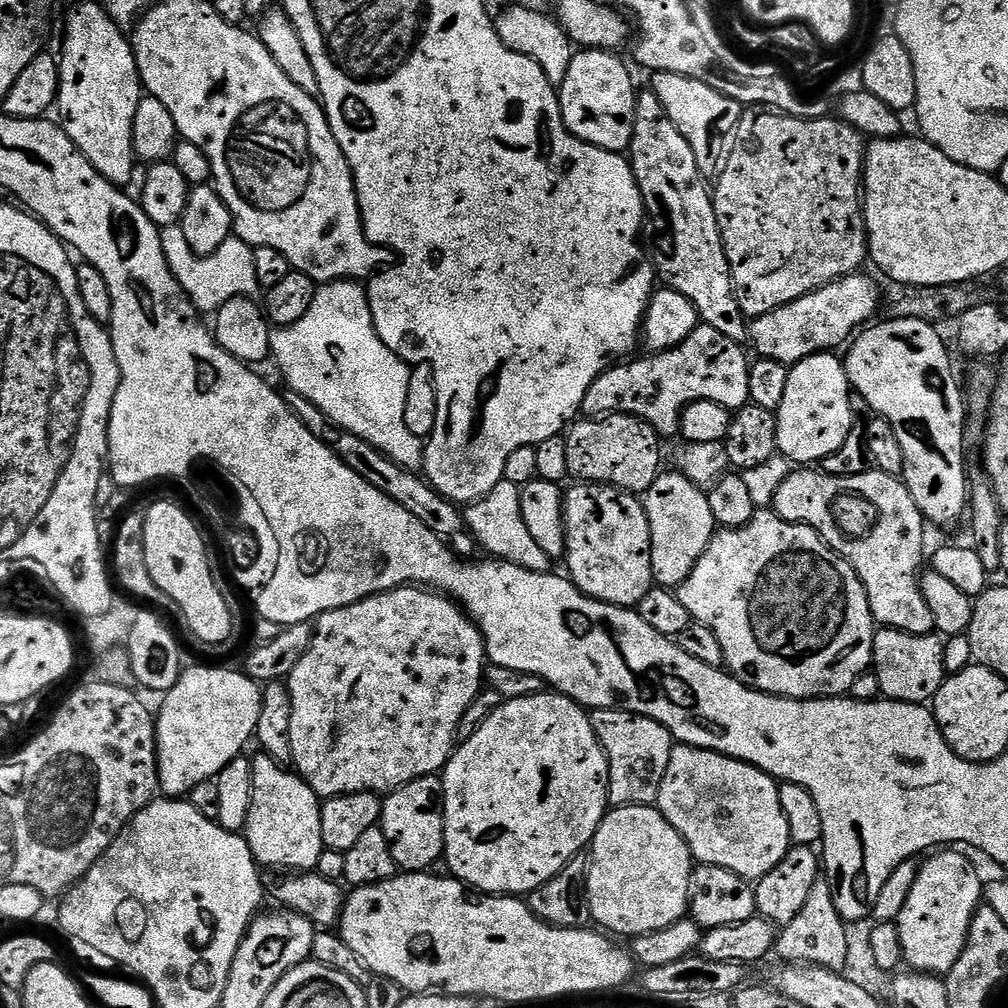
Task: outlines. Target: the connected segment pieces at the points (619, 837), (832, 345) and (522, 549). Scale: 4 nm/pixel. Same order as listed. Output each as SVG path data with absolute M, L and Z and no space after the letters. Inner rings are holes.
M612 808L598 826L590 845L586 901L591 919L600 923L597 925L605 933L617 932L620 936L628 936L627 938L645 936L685 919L689 911L688 891L692 889L693 867L692 851L678 830L666 822L659 808Z
M864 275L843 276L770 314L755 317L748 326L748 339L751 347L756 347L755 355L791 366L802 362L802 358L836 350L844 339L847 341L857 329L867 325L876 311L881 311L881 285Z
M501 480L489 496L482 497L464 512L464 521L477 545L483 551L485 548L489 557L506 558L514 566L535 572L547 572L553 567L554 561L543 550L538 550L538 542L530 538L530 530L526 530L526 522L522 522L520 488L517 485Z

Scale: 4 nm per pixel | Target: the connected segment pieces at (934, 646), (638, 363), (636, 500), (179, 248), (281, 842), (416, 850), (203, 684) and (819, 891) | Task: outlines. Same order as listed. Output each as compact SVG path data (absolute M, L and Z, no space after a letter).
M877 627L872 647L872 668L881 693L903 704L927 705L938 694L946 679L945 641L939 635L919 636L897 628Z
M701 323L700 327L693 330L678 346L665 352L644 354L641 360L632 358L627 362L614 364L605 370L601 376L594 378L594 382L590 382L590 390L586 390L586 398L580 407L581 413L588 418L613 416L615 412L630 414L645 420L656 431L657 436L661 438L675 437L679 433L680 419L686 406L690 406L694 402L699 400L718 402L729 410L742 408L749 403L750 374L748 369L750 356L747 356L744 351L742 345L726 338L726 334L722 334L719 330L714 330L714 326Z
M576 482L571 486L573 488L569 492L567 489L563 493L564 554L569 572L567 575L577 590L586 593L591 600L600 600L619 608L635 609L654 586L650 558L650 524L641 497L609 484Z
M179 226L163 229L162 250L166 254L166 262L178 278L182 290L192 299L192 304L201 314L214 314L223 304L230 302L235 296L248 296L248 280L250 284L250 249L241 240L230 239L222 242L218 250L209 256L199 256L190 250L186 242L186 234L182 234Z
M263 754L251 757L254 790L250 818L243 830L257 865L268 870L288 868L289 873L310 872L326 851L320 821L321 797L295 771Z
M439 775L423 776L398 790L387 793L383 797L384 809L380 815L379 827L386 834L386 842L390 842L390 854L394 854L394 862L401 873L426 872L435 860L444 855L444 782Z
M185 667L176 685L163 693L155 722L160 792L165 797L187 797L198 782L215 780L248 743L253 743L264 693L257 681L240 672L232 668Z
M821 878L814 882L810 898L806 898L802 911L794 917L794 922L779 929L775 955L780 955L784 962L792 966L815 966L843 973L848 964L848 928L849 925L838 914L838 906L834 906L827 880Z

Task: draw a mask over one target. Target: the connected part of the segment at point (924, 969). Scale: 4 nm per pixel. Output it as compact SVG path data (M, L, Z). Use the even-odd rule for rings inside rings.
M960 850L937 851L932 854L937 856L929 855L927 857L929 860L920 864L920 873L918 878L914 878L914 886L910 886L906 906L902 906L902 914L894 922L898 930L898 938L902 938L904 964L913 972L931 973L940 978L952 969L954 962L958 962L966 946L970 922L985 899L985 881L980 881L975 866L962 853L956 851Z

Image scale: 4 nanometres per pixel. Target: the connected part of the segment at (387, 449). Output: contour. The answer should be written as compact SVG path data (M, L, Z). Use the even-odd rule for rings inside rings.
M334 280L330 284L321 284L317 287L316 297L310 306L310 310L306 310L306 314L297 324L291 328L281 328L274 336L274 361L280 367L280 372L284 375L284 380L288 383L287 387L293 392L302 394L302 398L306 398L310 402L314 402L314 406L318 406L318 410L322 410L328 417L339 426L344 428L350 434L358 434L358 438L362 438L366 442L370 442L370 446L374 446L382 454L386 454L394 462L398 462L404 468L413 470L421 467L424 450L422 447L421 437L410 434L410 430L406 430L406 386L408 385L409 365L405 361L397 358L390 350L390 346L386 346L386 342L382 342L382 338L378 336L370 302L368 301L368 290L363 283L355 280Z

